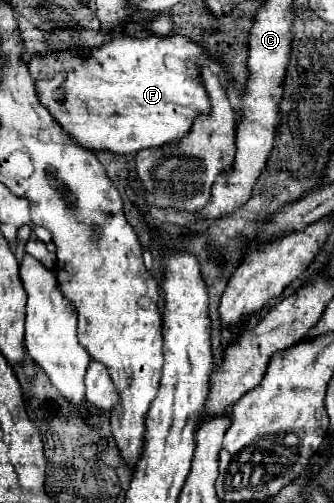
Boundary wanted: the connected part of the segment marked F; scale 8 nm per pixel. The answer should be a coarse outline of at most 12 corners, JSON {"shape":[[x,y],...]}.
{"shape":[[183,36],[35,54],[41,104],[69,138],[121,156],[209,112]]}

